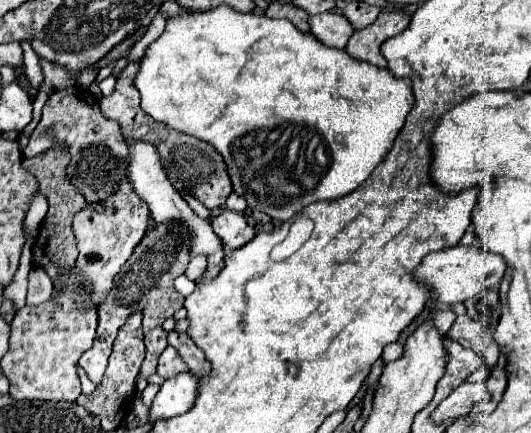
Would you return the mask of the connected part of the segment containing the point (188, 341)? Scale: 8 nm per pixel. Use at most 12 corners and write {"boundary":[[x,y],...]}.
{"boundary":[[169,331],[167,343],[179,351],[189,371],[201,377],[209,371],[203,351],[187,331]]}

